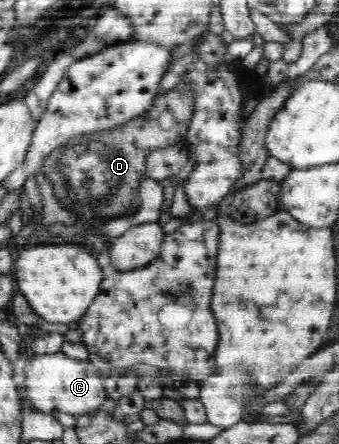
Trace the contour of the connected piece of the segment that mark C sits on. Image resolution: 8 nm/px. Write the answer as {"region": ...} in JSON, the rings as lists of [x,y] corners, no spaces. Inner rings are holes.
{"region":[[[62,351],[56,352],[56,354],[44,354],[44,356],[40,356],[39,354],[33,354],[30,363],[25,366],[25,372],[26,372],[26,382],[25,384],[25,391],[24,391],[24,397],[20,397],[20,402],[22,402],[22,412],[23,412],[23,405],[28,404],[36,411],[44,412],[44,413],[50,413],[54,414],[56,412],[64,412],[64,413],[70,413],[77,415],[81,412],[92,412],[95,410],[95,408],[100,408],[102,406],[102,403],[106,398],[108,397],[108,393],[106,393],[106,388],[104,387],[104,380],[100,374],[98,374],[98,370],[89,360],[72,360],[72,357],[64,354]]]}

